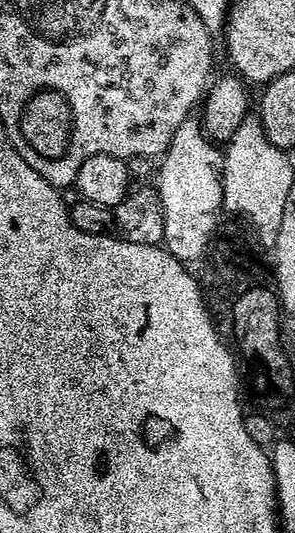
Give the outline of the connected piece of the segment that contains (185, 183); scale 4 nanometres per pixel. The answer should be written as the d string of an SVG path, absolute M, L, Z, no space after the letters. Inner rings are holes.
M189 118L179 129L173 134L171 143L168 144L166 152L162 153L161 161L163 165L159 168L159 184L157 183L157 191L160 197L168 198L171 196L173 202L164 209L164 217L169 219L166 223L168 234L165 238L165 247L184 262L190 262L197 258L198 255L206 253L211 244L213 237L207 232L193 232L195 230L195 222L201 222L201 216L207 212L207 208L213 206L222 207L223 202L223 181L221 179L221 152L215 148L211 137L204 131L204 125L198 119Z

